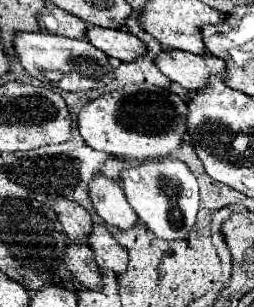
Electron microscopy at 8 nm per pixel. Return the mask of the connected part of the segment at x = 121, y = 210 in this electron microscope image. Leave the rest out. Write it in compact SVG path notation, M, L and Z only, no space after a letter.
M96 176L90 182L90 200L98 212L98 216L120 230L132 230L134 226L142 224L138 222L138 216L134 214L134 208L126 202L126 196L122 194L120 184L104 178L104 176Z

